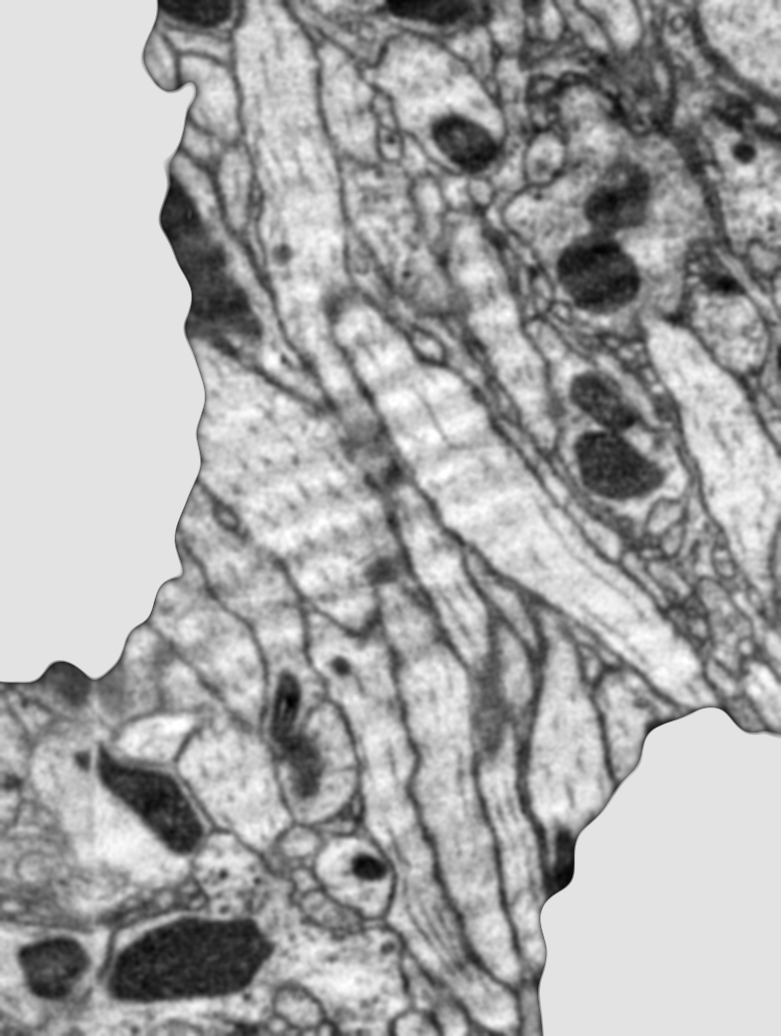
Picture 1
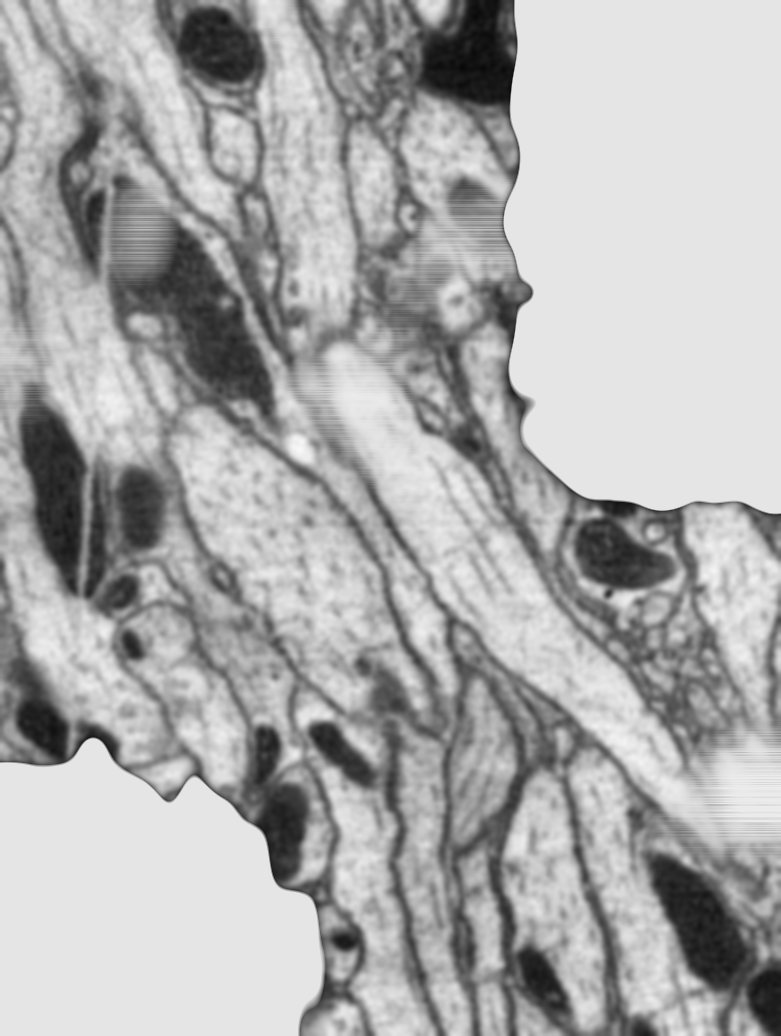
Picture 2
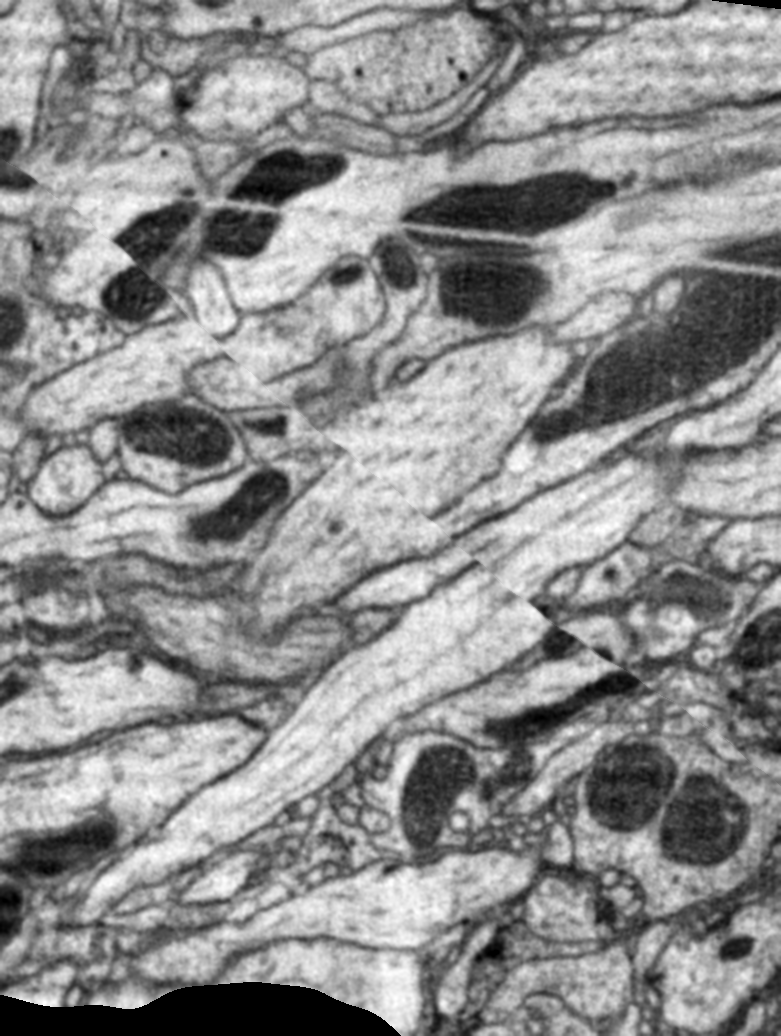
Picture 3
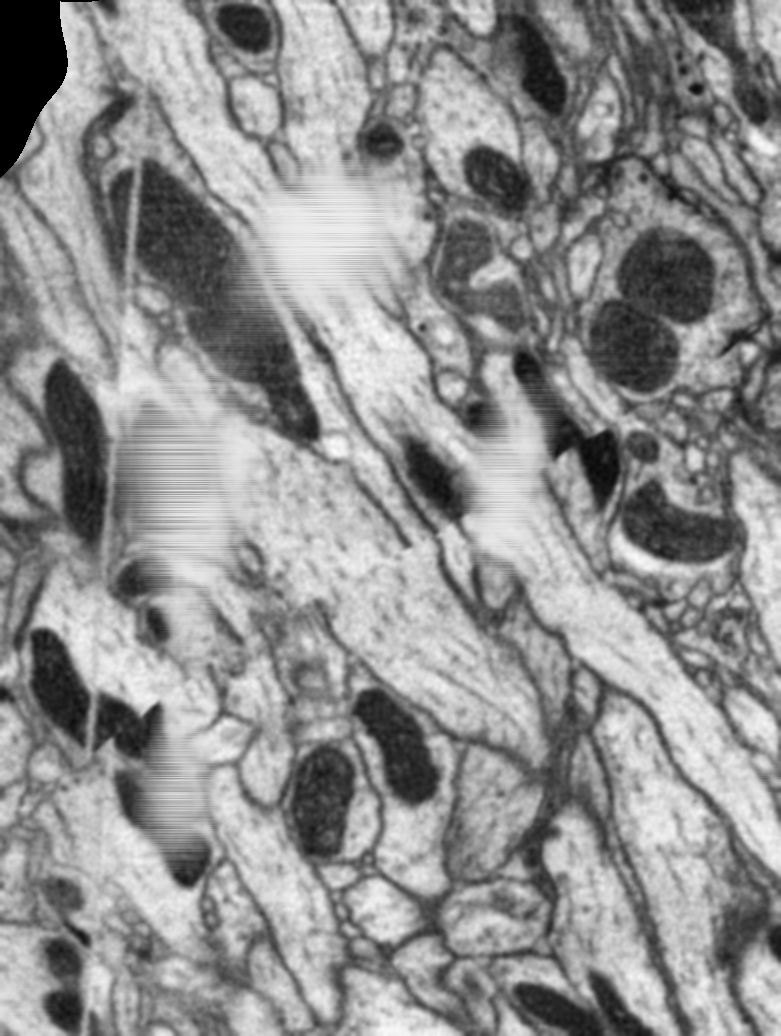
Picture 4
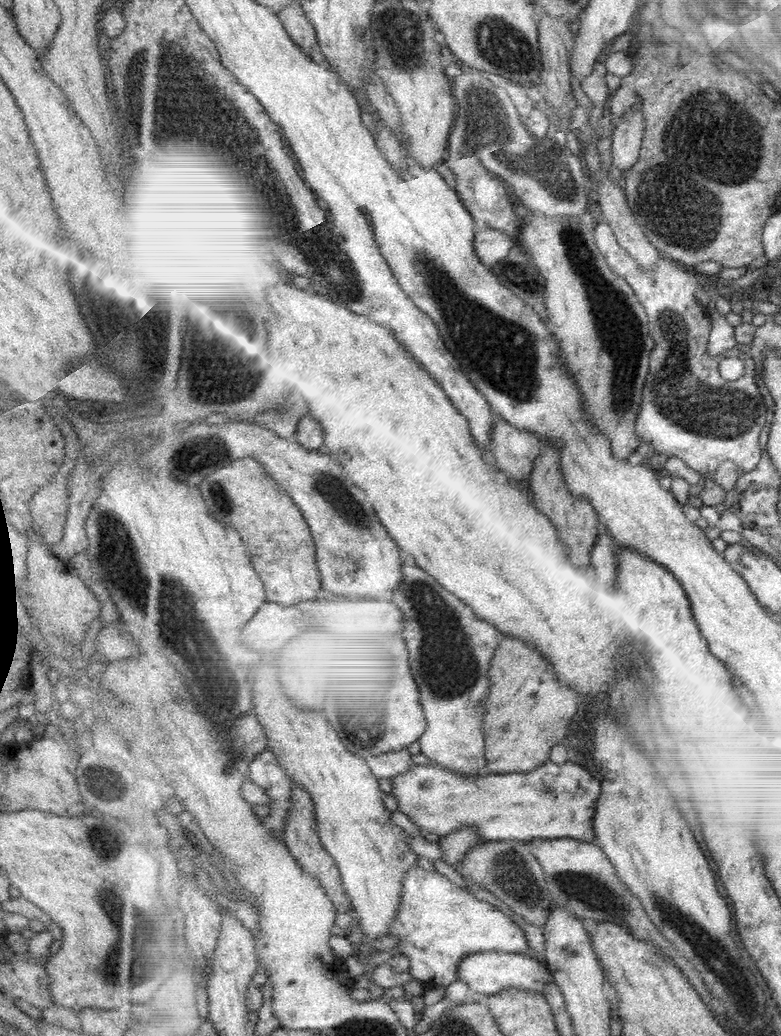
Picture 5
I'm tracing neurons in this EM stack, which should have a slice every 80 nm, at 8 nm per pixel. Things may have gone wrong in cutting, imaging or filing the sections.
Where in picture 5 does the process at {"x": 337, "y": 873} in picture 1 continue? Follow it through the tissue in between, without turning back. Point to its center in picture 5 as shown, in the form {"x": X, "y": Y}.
{"x": 558, "y": 801}

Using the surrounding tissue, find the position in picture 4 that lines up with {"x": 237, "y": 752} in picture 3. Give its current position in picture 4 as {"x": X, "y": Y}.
{"x": 636, "y": 726}

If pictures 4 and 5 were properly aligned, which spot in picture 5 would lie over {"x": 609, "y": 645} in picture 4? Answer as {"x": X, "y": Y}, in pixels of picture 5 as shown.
{"x": 635, "y": 520}

